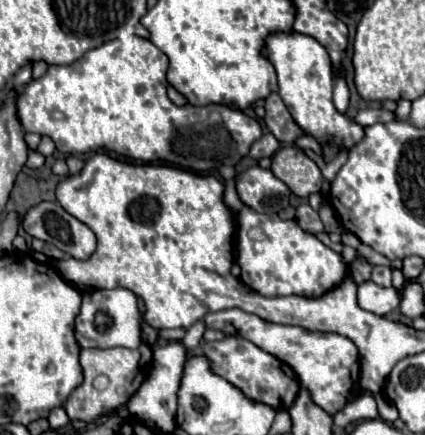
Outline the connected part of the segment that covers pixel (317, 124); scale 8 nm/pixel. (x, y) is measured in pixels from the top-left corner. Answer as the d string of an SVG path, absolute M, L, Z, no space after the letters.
M298 31L270 33L264 39L264 53L276 69L278 95L282 97L282 101L288 107L294 121L308 135L312 135L320 143L330 141L330 143L338 143L346 149L350 149L352 145L356 145L362 139L364 129L360 125L356 125L352 119L338 113L334 103L332 103L334 79L332 79L330 57L328 57L326 49L314 37L302 35Z

